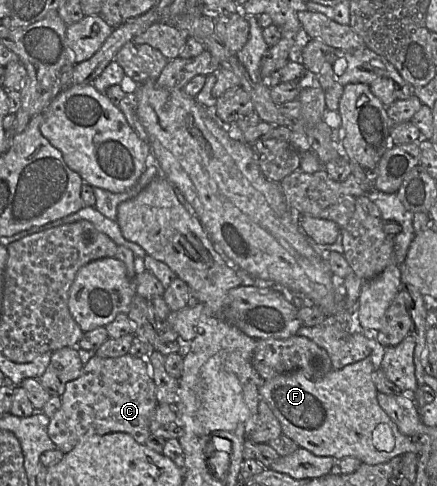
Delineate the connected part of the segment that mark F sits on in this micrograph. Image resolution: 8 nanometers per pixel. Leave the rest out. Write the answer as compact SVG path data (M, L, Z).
M368 356L339 370L332 370L321 379L309 378L300 370L280 374L263 381L259 388L260 398L265 400L281 424L282 434L318 457L332 457L337 461L355 457L368 465L382 464L408 452L418 453L418 445L403 435L397 425L380 407L378 391L372 380L372 357Z

